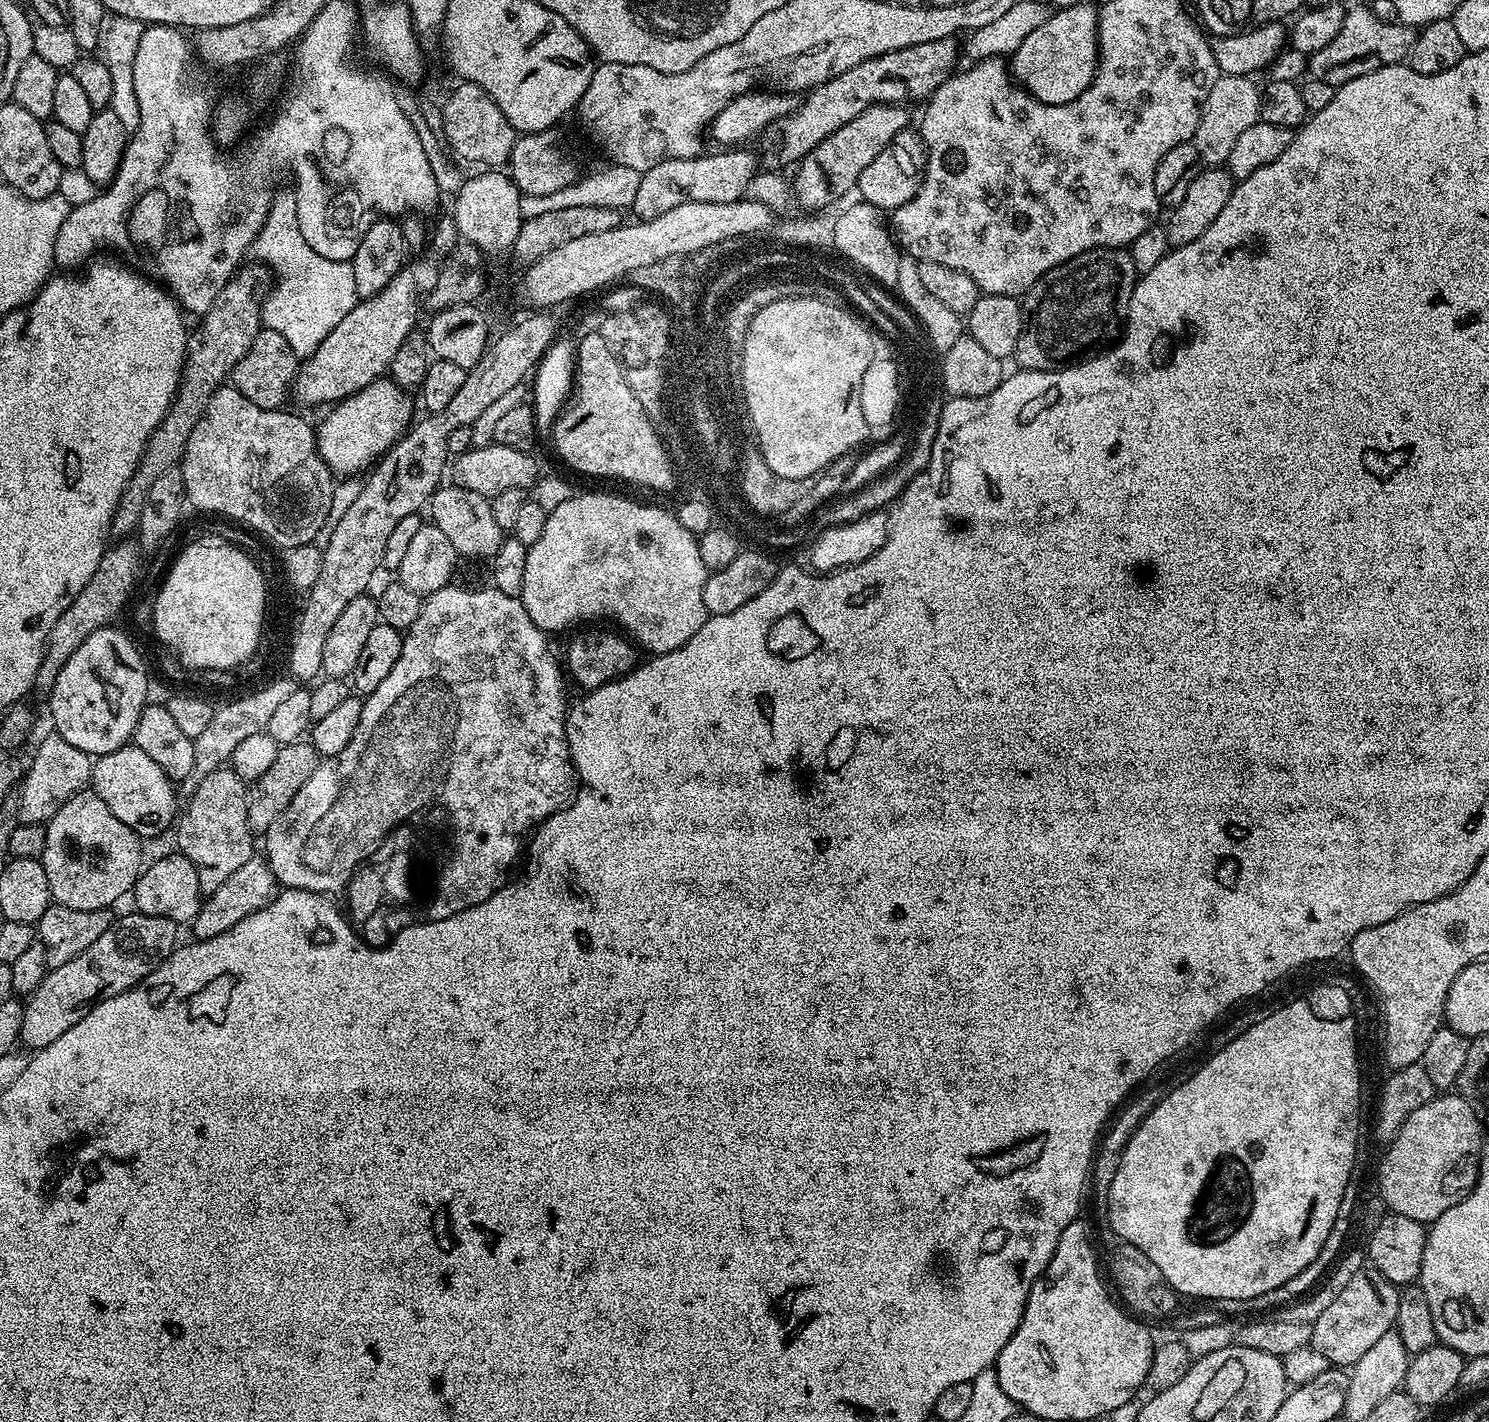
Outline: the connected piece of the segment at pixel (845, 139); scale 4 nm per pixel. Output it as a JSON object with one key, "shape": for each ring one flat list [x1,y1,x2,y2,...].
{"shape":[[874,104,866,110,862,110,853,121,847,122,834,134,830,134,810,154,806,154,804,159,799,161,798,173,794,180,794,186,802,188,814,188,818,178,824,176,804,176,803,174,826,174,826,178,834,178,836,182,840,180,840,193,847,197,860,183,862,170,890,146,894,134,898,134,904,128,909,127,908,108,899,104]]}

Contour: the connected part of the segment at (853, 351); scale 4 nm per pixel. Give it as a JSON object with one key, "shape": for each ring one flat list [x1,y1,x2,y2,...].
{"shape":[[813,296,773,298,768,306,762,306,762,310,758,310,758,314,754,314,754,318,750,322,745,340,744,378,741,381,744,402,748,407,748,416,752,421,754,439,759,445,762,458,765,459,770,470,774,474,778,474,778,478,807,480,815,477,839,456,849,455,853,451,851,448,858,447,870,433,870,427,863,418,862,407,859,405,859,387,862,386,866,368,870,366,874,358,876,340,846,309,847,307,839,304,828,303,827,300,817,300]]}

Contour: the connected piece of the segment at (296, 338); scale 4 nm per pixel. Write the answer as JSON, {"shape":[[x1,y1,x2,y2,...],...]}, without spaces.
{"shape":[[295,187,284,188,272,200,268,213,263,213,259,232,250,240,250,249,261,265,276,271,272,293,263,297,260,318,263,327,278,330,297,358,307,358,322,346,322,338,354,310,358,297,354,290,354,270,347,260,322,258,310,250,300,229,300,211,296,205]]}

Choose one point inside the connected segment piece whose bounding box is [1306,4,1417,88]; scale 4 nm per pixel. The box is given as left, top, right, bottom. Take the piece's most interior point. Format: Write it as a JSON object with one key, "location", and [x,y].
{"location":[1366,42]}

